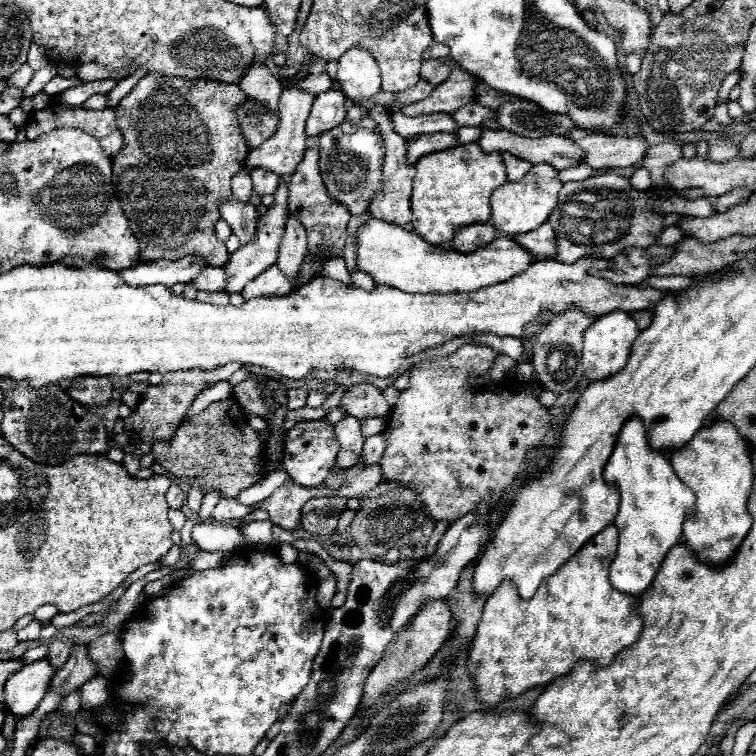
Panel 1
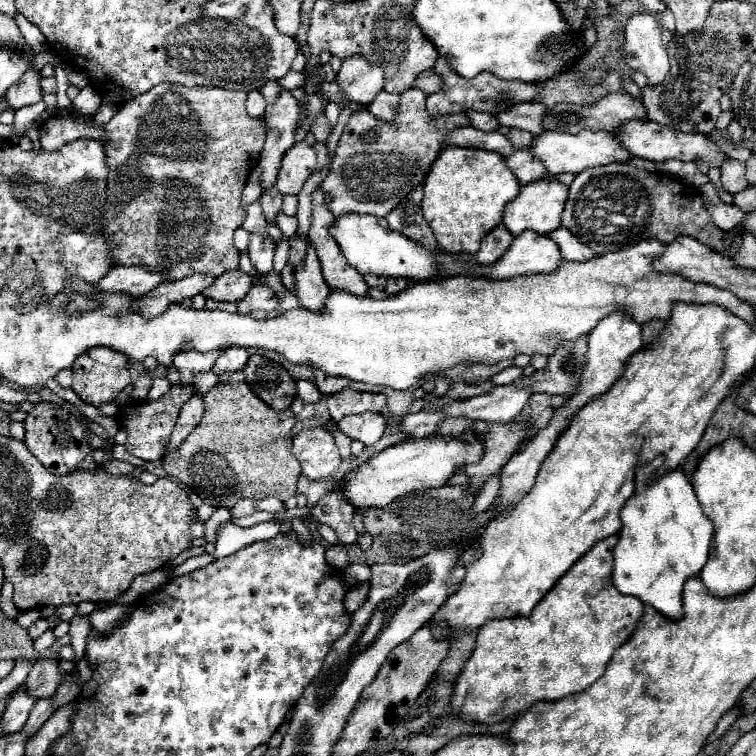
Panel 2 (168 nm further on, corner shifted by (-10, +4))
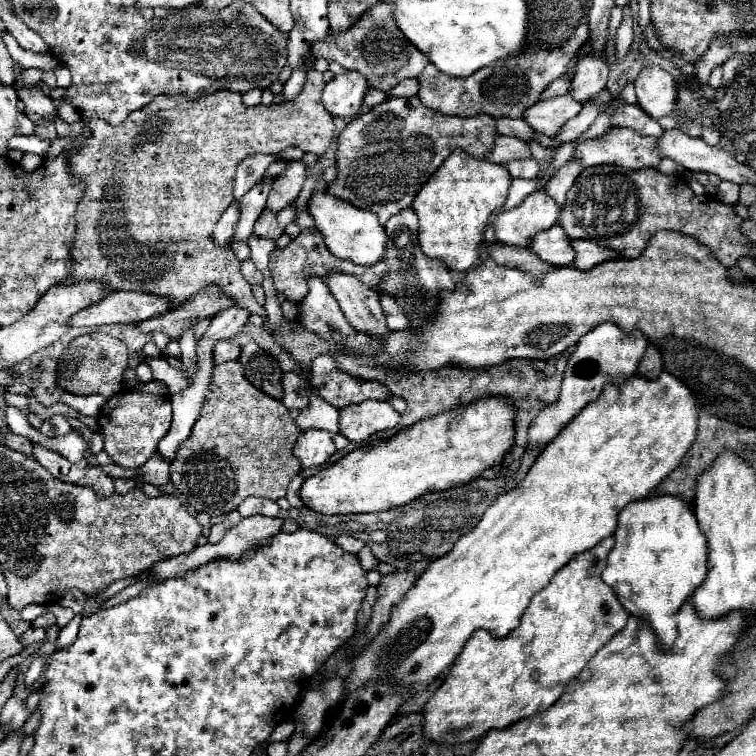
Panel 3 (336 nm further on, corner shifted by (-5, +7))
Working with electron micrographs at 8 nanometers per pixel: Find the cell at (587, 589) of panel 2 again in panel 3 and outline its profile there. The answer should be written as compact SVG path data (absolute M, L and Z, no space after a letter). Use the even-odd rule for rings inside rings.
M606 537L590 551L578 553L566 563L550 581L542 593L536 593L526 607L520 627L510 631L506 637L494 637L486 629L478 629L466 641L462 653L456 657L454 665L448 669L444 683L436 689L430 701L424 705L424 733L432 741L454 745L466 743L470 739L486 735L490 729L504 729L514 721L530 717L538 711L548 709L560 699L564 689L574 681L588 661L604 647L610 637L614 637L628 619L628 611L620 605L616 593L610 585L602 581L602 569L606 567L606 557L614 545L612 537Z

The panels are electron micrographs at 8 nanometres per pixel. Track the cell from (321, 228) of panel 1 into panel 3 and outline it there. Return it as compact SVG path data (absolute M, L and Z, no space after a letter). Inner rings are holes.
M330 271L330 275L326 277L326 285L332 289L332 295L340 303L348 323L354 329L386 333L386 317L374 289L366 289L366 285L358 281L358 277L340 271Z

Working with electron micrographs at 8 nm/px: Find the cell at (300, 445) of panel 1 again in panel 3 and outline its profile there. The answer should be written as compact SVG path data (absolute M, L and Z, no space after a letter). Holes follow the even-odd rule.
M322 429L302 431L296 445L294 457L302 463L302 469L312 469L324 465L336 453L332 435Z

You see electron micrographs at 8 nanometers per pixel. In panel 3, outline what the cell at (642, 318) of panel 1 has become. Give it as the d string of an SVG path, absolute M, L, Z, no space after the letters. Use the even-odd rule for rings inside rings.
M648 343L646 353L638 365L638 375L646 377L646 379L654 379L654 377L658 377L660 371L662 371L662 355L652 343Z

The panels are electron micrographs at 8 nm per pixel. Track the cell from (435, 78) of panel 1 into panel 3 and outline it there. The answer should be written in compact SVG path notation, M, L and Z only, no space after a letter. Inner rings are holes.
M406 79L394 91L390 91L390 97L414 97L418 95L418 89L420 89L418 79Z

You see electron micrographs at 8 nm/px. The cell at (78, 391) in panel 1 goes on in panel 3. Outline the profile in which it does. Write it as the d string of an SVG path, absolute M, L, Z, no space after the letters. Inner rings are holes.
M86 333L70 341L64 349L58 369L56 383L74 395L102 395L106 399L114 397L122 389L122 373L128 367L128 347L124 341L110 337L106 333Z

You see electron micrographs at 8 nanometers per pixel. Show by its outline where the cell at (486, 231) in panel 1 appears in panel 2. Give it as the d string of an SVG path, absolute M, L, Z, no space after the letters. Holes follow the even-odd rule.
M499 224L497 228L493 228L483 240L481 240L481 248L475 254L475 260L483 266L491 266L495 264L509 248L513 236L507 232L507 228L503 224Z

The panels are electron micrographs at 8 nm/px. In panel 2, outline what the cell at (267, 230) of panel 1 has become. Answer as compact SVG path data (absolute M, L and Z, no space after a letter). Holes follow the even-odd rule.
M235 270L219 276L215 284L205 288L201 294L205 298L213 298L219 302L239 302L249 292L249 288L251 288L251 276L241 270Z

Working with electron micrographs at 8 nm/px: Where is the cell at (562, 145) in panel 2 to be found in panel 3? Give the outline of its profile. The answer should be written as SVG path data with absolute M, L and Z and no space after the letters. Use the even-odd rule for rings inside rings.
M612 127L600 137L576 143L572 159L578 159L582 167L606 163L606 165L618 165L628 169L642 169L642 167L656 167L660 163L660 155L656 151L656 137L644 137L634 129L624 129L624 127Z

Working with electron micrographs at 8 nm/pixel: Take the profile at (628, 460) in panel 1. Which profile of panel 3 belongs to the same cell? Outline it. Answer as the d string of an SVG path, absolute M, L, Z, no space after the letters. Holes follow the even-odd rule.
M678 495L636 499L622 509L614 541L602 581L614 589L620 603L632 615L644 617L652 625L662 647L668 649L674 637L678 637L678 609L706 577L708 545L696 515Z

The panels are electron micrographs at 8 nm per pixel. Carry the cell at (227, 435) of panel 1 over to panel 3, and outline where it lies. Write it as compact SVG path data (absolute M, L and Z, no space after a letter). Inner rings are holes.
M238 361L216 365L206 395L206 405L202 407L202 413L194 423L190 437L178 447L172 459L174 463L170 463L170 481L186 497L188 505L194 507L194 511L206 511L212 517L234 511L250 495L276 501L280 497L286 497L288 483L300 473L300 461L292 453L298 435L300 429L282 401L272 399L256 389L244 377L242 365Z

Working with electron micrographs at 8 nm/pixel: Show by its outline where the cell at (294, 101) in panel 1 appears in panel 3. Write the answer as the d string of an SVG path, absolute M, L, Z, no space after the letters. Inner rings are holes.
M302 159L288 161L286 171L272 185L266 207L274 209L274 211L280 211L288 203L292 203L298 197L304 179L306 179L306 165L302 163Z

